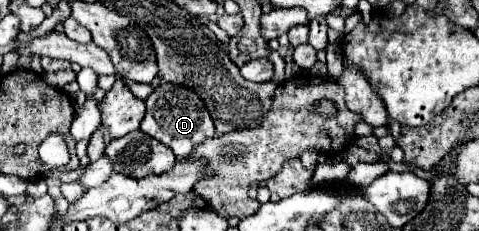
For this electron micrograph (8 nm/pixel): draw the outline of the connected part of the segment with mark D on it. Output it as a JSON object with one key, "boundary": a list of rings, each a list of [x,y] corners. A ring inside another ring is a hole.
{"boundary":[[[161,82],[145,100],[147,112],[141,122],[141,130],[151,138],[163,142],[173,150],[177,158],[187,158],[195,146],[215,136],[215,124],[203,104],[203,100],[187,86]]]}

